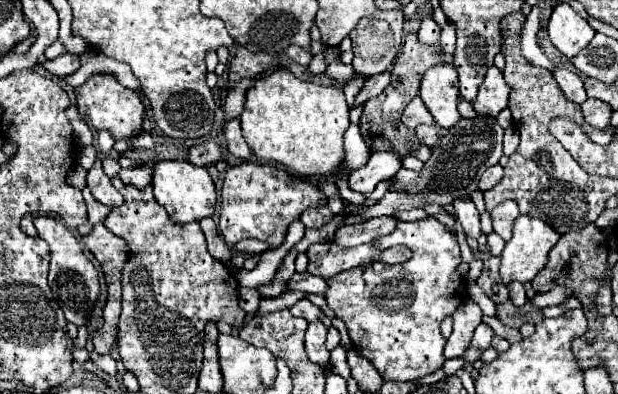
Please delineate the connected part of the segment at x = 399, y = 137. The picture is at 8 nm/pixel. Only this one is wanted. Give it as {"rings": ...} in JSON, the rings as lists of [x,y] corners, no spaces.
{"rings":[[[417,34],[405,36],[405,44],[401,48],[401,54],[397,56],[393,70],[391,70],[391,84],[383,90],[383,94],[367,100],[363,106],[363,116],[361,116],[359,126],[361,126],[363,140],[371,152],[395,150],[401,154],[401,158],[409,156],[409,150],[417,142],[417,136],[413,130],[407,130],[407,126],[403,126],[401,114],[403,114],[407,102],[411,102],[419,94],[421,74],[427,70],[427,66],[435,66],[435,62],[439,62],[439,58],[435,58],[435,54],[431,54],[431,50],[427,50],[427,46],[423,46],[417,40]]]}

